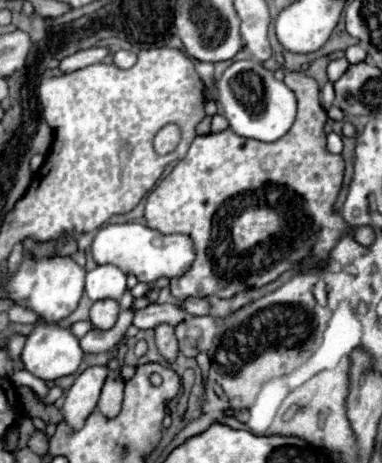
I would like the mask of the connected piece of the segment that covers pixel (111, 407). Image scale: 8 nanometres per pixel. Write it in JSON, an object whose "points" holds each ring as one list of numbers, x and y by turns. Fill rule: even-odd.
{"points":[[110,372,102,386,102,394,98,400,98,412,102,412,108,418,116,416,120,412,122,398,124,398,124,380,114,378,114,374]]}

